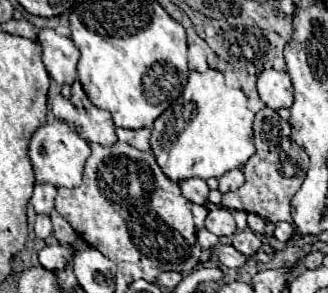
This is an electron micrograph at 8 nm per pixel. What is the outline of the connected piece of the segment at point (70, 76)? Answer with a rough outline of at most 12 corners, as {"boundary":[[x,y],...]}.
{"boundary":[[51,28],[43,44],[43,66],[59,86],[77,78],[75,44]]}

